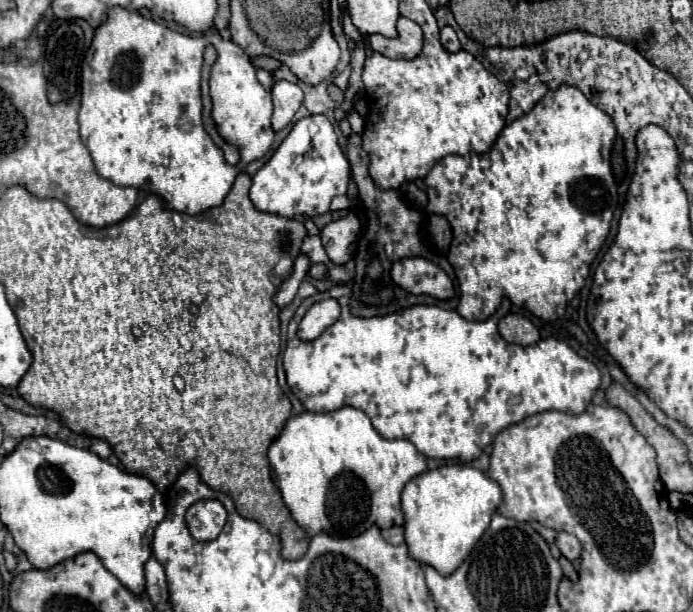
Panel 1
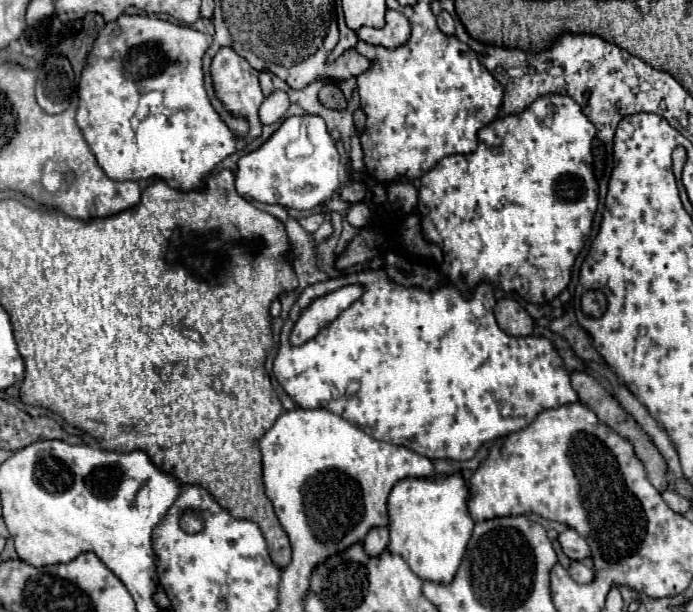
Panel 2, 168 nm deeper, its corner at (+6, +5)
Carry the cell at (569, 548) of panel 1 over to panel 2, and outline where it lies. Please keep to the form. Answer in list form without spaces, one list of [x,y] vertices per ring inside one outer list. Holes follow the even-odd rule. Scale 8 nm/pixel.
[[[566,529],[558,535],[558,541],[560,541],[560,547],[562,551],[570,557],[570,559],[584,559],[584,557],[590,557],[590,549],[586,545],[586,541],[574,531],[574,529]]]

